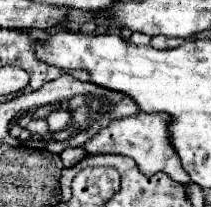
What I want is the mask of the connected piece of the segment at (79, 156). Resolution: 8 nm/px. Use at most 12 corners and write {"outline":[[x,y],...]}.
{"outline":[[83,148],[61,152],[65,168],[79,164],[87,152]]}

